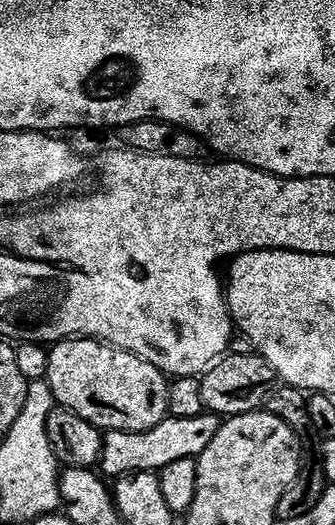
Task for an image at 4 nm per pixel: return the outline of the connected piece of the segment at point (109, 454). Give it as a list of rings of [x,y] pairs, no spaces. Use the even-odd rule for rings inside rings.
[[[214,413],[197,415],[168,414],[156,427],[144,431],[108,431],[103,435],[103,447],[99,450],[98,466],[104,476],[118,477],[131,471],[154,471],[177,461],[177,457],[194,457],[209,445],[213,433],[217,433],[220,416]]]

